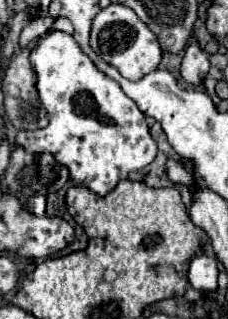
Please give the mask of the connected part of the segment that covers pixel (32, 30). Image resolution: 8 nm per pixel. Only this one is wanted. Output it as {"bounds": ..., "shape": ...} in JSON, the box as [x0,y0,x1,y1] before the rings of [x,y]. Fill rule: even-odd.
{"bounds":[19,17,55,49],"shape":[[[39,17],[39,19],[33,19],[23,31],[21,31],[21,37],[19,37],[19,45],[25,49],[27,47],[27,41],[33,41],[37,39],[39,35],[43,35],[45,31],[49,31],[53,27],[55,19],[51,17]]]}

